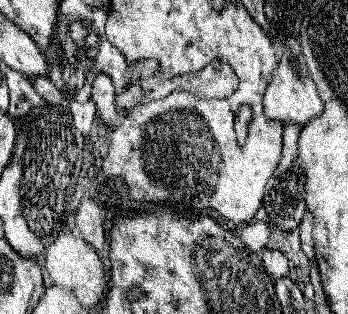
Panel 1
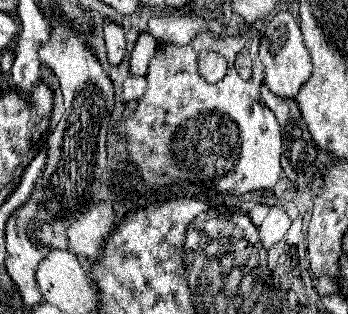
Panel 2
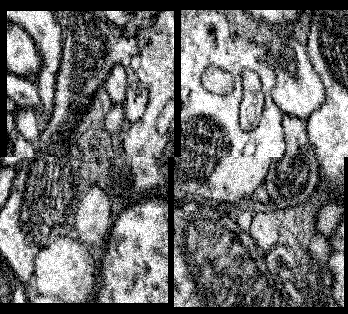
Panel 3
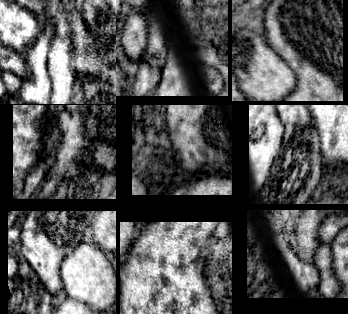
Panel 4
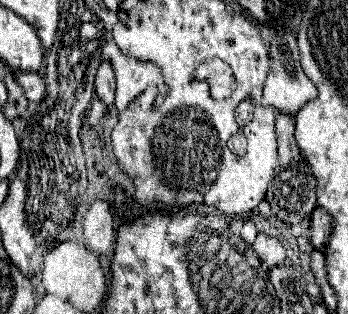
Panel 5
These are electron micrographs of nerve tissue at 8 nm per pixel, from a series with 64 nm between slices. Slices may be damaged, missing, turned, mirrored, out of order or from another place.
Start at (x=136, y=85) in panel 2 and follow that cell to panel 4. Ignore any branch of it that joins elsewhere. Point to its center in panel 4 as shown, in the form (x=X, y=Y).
(x=148, y=80)

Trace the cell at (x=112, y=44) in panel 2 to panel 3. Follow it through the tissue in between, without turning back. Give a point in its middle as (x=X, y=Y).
(x=117, y=81)

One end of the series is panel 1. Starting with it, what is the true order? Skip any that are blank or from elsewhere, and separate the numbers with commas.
1, 5, 3, 4, 2

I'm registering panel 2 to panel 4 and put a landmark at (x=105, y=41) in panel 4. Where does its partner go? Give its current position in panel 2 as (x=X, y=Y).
(x=87, y=53)

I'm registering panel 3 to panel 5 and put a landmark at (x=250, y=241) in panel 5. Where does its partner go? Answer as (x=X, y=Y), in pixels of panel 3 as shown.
(x=247, y=234)

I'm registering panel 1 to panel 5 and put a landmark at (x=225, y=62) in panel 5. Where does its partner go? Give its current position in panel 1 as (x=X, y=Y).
(x=230, y=61)

